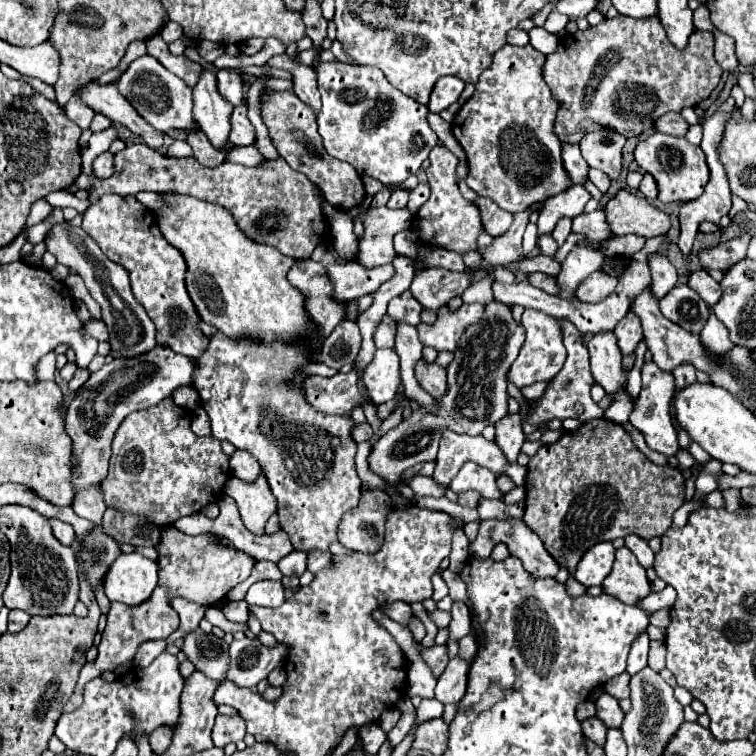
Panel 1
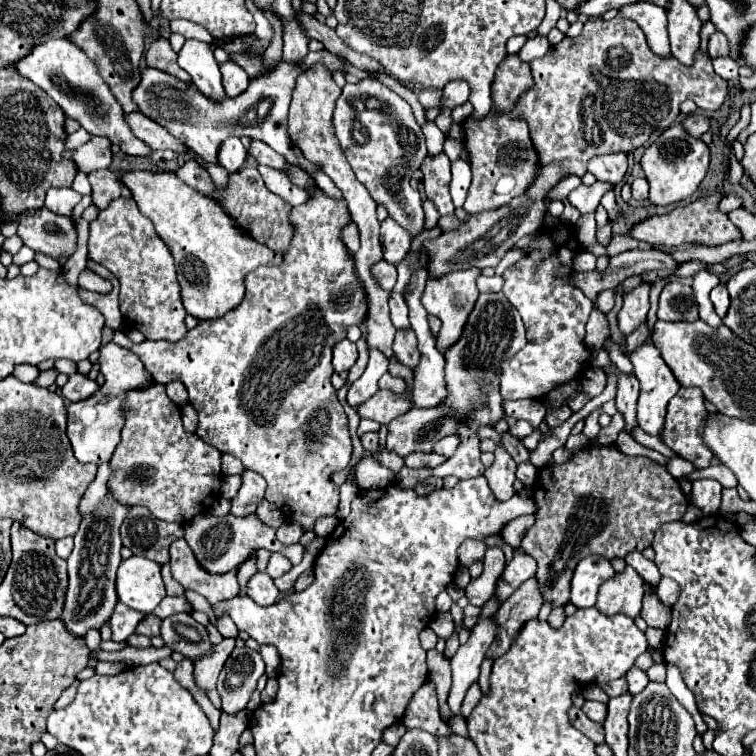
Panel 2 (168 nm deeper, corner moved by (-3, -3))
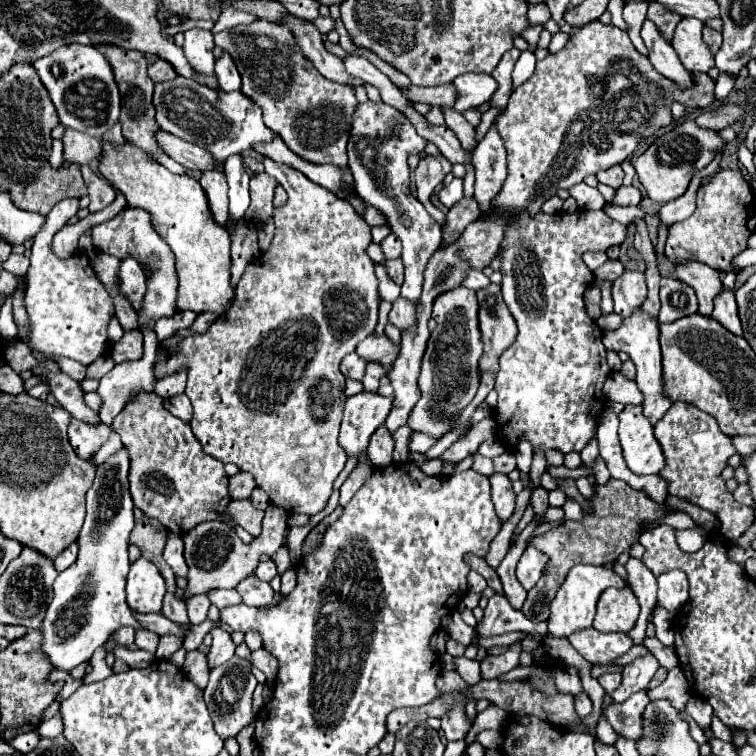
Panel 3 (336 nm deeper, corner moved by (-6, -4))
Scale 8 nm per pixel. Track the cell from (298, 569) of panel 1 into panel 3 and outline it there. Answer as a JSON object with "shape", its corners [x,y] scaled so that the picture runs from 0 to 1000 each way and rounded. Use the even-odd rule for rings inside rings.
{"shape":[[[347,742],[347,745],[341,745],[341,750],[339,750],[339,758],[336,758],[341,766],[347,766],[347,769],[357,769],[360,763],[365,763],[368,758],[365,758],[365,747],[362,747],[362,742]]]}

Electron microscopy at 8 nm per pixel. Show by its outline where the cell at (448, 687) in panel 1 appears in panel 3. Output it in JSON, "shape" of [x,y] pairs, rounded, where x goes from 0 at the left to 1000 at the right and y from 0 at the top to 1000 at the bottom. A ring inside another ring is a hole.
{"shape":[[[653,787],[648,790],[643,806],[640,806],[640,819],[632,824],[630,835],[635,843],[646,840],[664,840],[675,835],[696,835],[696,837],[712,837],[722,840],[725,820],[714,824],[704,824],[693,816],[690,808],[680,808],[667,787]]]}

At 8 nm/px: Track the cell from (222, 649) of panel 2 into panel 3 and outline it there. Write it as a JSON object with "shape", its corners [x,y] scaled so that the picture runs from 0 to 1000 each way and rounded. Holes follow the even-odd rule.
{"shape":[[[280,832],[278,840],[280,840],[280,856],[275,864],[275,880],[278,880],[278,885],[283,885],[310,866],[312,853],[307,851],[304,837],[296,832]]]}

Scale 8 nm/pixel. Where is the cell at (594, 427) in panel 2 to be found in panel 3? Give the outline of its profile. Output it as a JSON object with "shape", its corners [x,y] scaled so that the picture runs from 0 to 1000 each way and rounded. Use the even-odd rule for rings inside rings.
{"shape":[[[786,581],[786,583],[778,586],[778,591],[767,599],[767,607],[770,607],[770,615],[772,615],[772,618],[783,618],[786,610],[788,610],[788,604],[791,604],[791,586],[788,586],[788,581]]]}

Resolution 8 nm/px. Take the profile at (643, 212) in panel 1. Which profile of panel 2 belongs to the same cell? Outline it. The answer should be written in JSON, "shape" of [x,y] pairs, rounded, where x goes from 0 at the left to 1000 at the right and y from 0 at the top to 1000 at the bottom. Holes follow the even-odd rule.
{"shape":[[[943,257],[943,259],[935,259],[935,262],[925,262],[922,267],[906,272],[906,275],[893,275],[885,283],[853,288],[832,304],[832,312],[843,315],[843,317],[861,320],[861,323],[874,323],[874,325],[882,325],[882,328],[909,323],[909,320],[927,320],[927,323],[935,323],[935,325],[951,325],[951,323],[959,323],[964,317],[978,317],[980,315],[978,302],[959,283],[954,283],[948,278],[951,265],[954,265],[954,257]]]}

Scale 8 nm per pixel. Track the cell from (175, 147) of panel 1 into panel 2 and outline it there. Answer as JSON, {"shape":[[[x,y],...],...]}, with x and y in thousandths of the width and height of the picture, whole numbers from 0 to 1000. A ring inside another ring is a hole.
{"shape":[[[89,50],[62,53],[60,58],[52,58],[49,63],[44,63],[44,69],[38,74],[22,79],[22,85],[15,85],[15,90],[20,90],[28,101],[46,108],[54,119],[60,119],[83,143],[89,156],[104,159],[104,164],[123,180],[139,180],[149,190],[157,190],[165,204],[194,206],[194,209],[200,209],[200,214],[231,209],[231,204],[226,198],[197,198],[181,180],[176,180],[176,175],[171,172],[171,167],[163,159],[160,138],[152,132],[144,114],[131,101],[128,87],[112,74],[112,69],[107,63],[94,58]]]}

